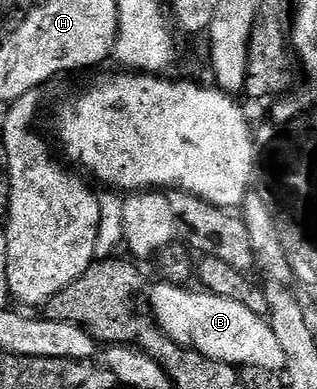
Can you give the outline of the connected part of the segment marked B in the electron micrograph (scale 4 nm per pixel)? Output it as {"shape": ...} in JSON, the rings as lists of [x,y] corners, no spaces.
{"shape":[[[159,282],[147,293],[156,325],[184,348],[192,348],[211,360],[233,366],[258,366],[279,373],[285,367],[284,351],[271,323],[261,313],[250,310],[234,298],[222,298],[192,286]]]}

